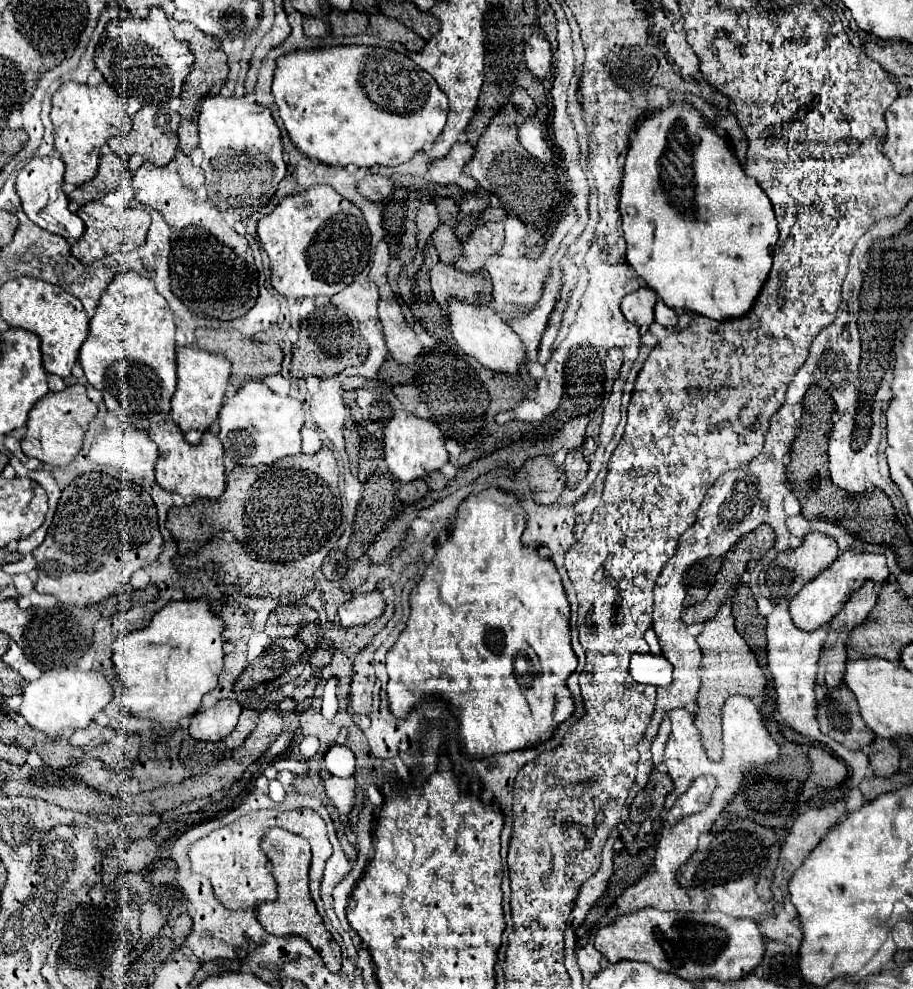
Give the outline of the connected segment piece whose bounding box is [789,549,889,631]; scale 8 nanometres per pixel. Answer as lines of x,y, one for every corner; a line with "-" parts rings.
847,549
827,569
817,573
817,577
809,579
803,585
803,589
789,601
791,619
799,629
805,629
805,631
819,629
829,619
833,619
837,611
841,611
841,605
845,605
845,601
849,599
849,593
861,587
863,581
873,579
875,583
885,583
887,577
889,577
889,569
881,553
859,553
859,551

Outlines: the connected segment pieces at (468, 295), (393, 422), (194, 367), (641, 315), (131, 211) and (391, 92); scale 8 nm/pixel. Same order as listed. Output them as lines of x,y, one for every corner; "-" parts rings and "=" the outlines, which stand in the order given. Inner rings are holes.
439,261
437,265
431,267
429,279
433,295
443,309
445,309
445,299
451,295
473,303
489,301
491,297
491,279
485,269
479,273
465,273
455,269
453,265
445,265
443,261
=
403,411
401,415
395,415
393,419
389,419
389,423
383,427
383,435
385,435
385,461
389,467
389,473
397,481
413,481
413,479
425,477
427,473
441,469
441,465
447,463
449,459
441,429
433,421
421,419
413,413
=
177,347
177,389
171,399
171,417
181,427
189,443
197,443
201,433
207,431
209,425
217,419
217,413
223,405
229,373
231,363
225,357
203,351
199,347
=
639,287
637,291
623,297
621,311
627,317
627,321
633,321
637,325
649,325
653,323
655,301
657,301
657,293
653,289
=
137,199
129,201
129,209
113,209
103,205
101,201
89,201
79,207
77,215
85,223
85,233
79,241
75,241
75,245
71,245
71,253
79,257
83,263
91,263
95,259
103,259
105,255
113,255
113,253
133,251
135,247
145,243
151,225
151,215
147,207
137,203
-
129,233
131,233
131,245
129,245
=
333,45
281,55
271,91
295,147
327,165
405,163
437,139
449,113
445,93
425,69
395,49
371,45

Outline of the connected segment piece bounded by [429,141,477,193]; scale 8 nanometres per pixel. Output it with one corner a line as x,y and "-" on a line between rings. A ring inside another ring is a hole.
457,141
445,157
431,161
431,179
439,185
459,185
463,191
473,193
477,189
477,181
471,175
463,173
463,167
473,157
473,153
475,149
471,143

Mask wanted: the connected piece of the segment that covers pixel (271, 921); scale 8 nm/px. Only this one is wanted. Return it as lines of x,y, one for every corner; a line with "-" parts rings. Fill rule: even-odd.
269,827
269,829
265,829
265,835
261,839
261,849
265,851
265,855
269,857
271,867
273,867
273,877
277,881
277,899
261,901
255,907
259,923
271,935
285,937
285,935
297,933
297,935
305,937
311,943
311,947
319,951
327,969
337,973
341,969
341,947
337,945
337,941
331,937
331,933
323,925
323,919
317,913
315,903
309,895
309,879
307,879
309,861
311,861
309,843
305,839
301,839
297,833
291,833
291,831
279,829
279,827

